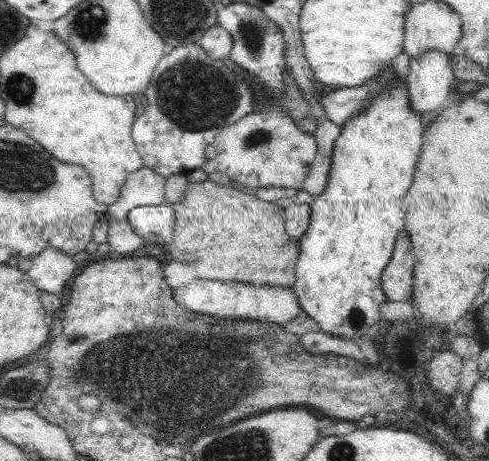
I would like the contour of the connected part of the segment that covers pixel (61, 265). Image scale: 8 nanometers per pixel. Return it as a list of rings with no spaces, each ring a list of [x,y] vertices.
[[[49,247],[32,259],[33,264],[26,271],[40,292],[58,295],[63,291],[67,281],[73,277],[73,271],[79,265],[73,257],[63,251]]]

